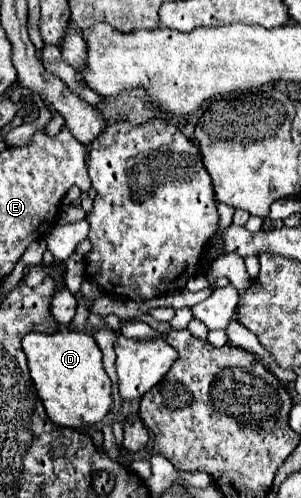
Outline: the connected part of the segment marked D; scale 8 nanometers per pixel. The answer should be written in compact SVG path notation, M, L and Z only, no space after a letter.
M64 330L56 334L30 332L22 340L28 358L30 376L36 384L38 396L46 408L48 418L66 428L94 426L110 412L110 378L102 368L102 352L96 340L82 330Z

